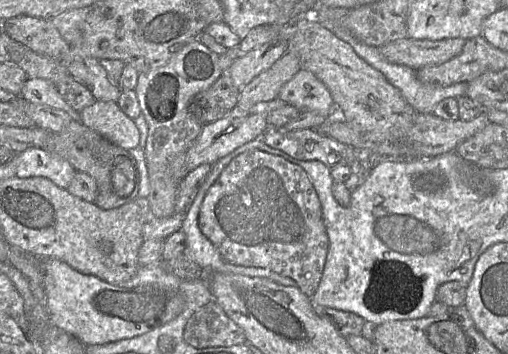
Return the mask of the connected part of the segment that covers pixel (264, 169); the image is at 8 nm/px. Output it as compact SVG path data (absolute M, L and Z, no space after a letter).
M261 150L238 155L207 191L198 225L227 262L269 269L292 278L309 298L315 294L327 259L329 237L317 192L300 166Z

